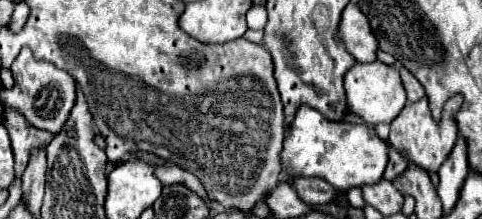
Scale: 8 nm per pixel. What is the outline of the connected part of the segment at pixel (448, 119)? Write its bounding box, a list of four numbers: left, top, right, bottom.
[390,95,462,171]

